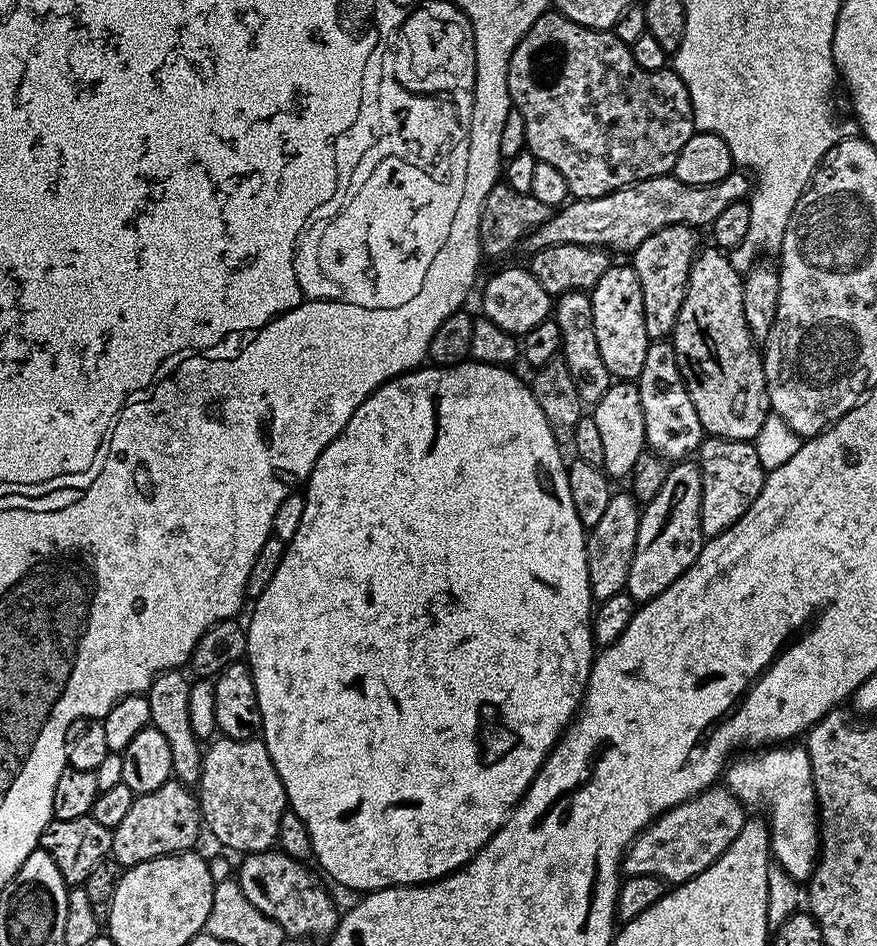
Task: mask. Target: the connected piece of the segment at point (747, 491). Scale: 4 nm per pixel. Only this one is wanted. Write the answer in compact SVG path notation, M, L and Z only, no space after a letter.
M714 436L701 440L698 463L702 474L702 502L700 503L700 528L705 537L711 538L732 528L734 522L750 510L754 498L764 485L766 470L758 462L755 443L746 440L723 440Z

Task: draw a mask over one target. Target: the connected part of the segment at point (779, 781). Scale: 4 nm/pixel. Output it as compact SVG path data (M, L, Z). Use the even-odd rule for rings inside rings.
M768 746L755 754L741 755L741 760L727 769L726 784L741 804L765 804L768 807L770 852L775 863L791 880L806 882L812 877L820 854L820 818L808 749L792 747L796 746Z

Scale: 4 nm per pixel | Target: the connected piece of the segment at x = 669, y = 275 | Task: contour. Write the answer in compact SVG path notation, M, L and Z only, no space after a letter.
M690 224L666 226L650 234L650 238L646 238L646 242L642 242L631 253L630 264L635 268L638 282L642 286L642 306L649 341L660 342L671 337L682 298L686 294L692 261L701 247L700 235Z

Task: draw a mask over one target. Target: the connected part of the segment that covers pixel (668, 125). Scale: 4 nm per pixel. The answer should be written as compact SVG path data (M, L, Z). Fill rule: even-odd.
M555 10L545 12L538 18L538 22L534 22L534 26L530 26L530 30L518 42L508 63L508 89L513 108L522 114L525 122L527 151L536 155L537 161L554 166L554 169L565 178L569 193L578 200L605 196L619 188L628 188L631 184L638 183L639 180L649 180L651 176L667 176L671 173L674 162L678 162L678 154L682 150L682 146L686 146L686 142L690 142L696 123L686 86L683 84L681 88L666 88L666 78L672 78L672 70L658 72L642 70L642 66L638 66L638 62L634 62L631 47L620 41L612 30L587 28Z

